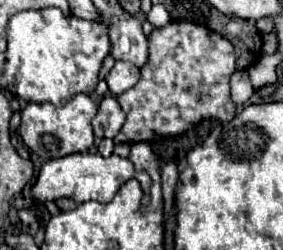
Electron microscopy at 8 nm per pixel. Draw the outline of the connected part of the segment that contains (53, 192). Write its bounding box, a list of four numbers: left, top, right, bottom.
[31,154,151,204]

